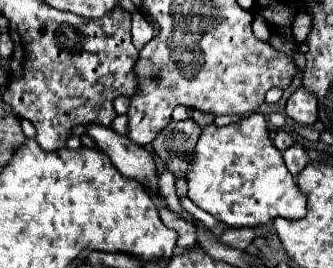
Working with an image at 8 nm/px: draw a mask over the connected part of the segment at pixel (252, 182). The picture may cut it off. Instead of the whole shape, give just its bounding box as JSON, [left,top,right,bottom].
[187,114,307,228]

